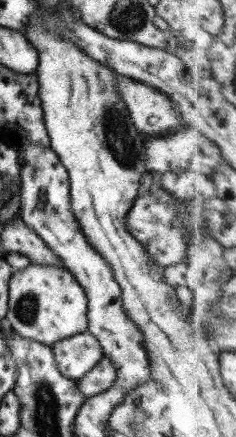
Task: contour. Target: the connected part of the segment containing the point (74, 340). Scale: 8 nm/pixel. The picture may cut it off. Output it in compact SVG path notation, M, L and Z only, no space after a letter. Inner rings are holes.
M89 332L61 339L51 348L61 374L75 381L92 370L104 356L99 340Z

